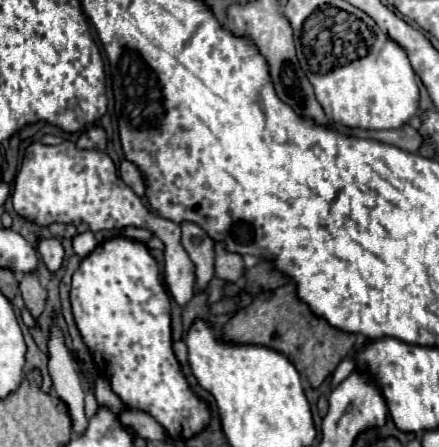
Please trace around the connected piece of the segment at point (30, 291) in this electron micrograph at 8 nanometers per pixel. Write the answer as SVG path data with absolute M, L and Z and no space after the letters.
M33 274L23 276L23 280L21 280L21 296L23 296L25 308L33 314L33 318L39 318L43 308L45 308L47 292L45 292L45 288L41 288L41 284L37 282L37 278Z

